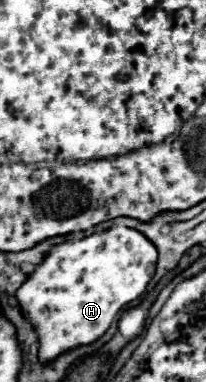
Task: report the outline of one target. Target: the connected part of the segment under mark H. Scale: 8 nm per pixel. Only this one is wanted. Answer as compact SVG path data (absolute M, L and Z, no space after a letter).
M126 226L52 246L42 264L16 290L16 300L38 334L40 364L52 364L60 354L96 342L110 328L118 310L146 290L156 258L156 246L142 232Z

